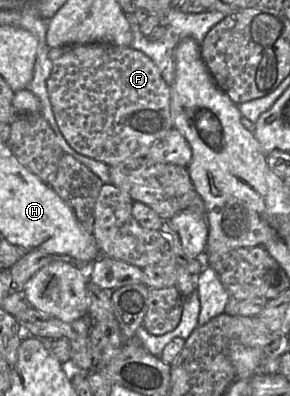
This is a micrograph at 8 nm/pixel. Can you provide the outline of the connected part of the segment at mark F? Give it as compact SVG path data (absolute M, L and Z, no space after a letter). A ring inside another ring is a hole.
M107 43L91 44L70 44L49 50L49 58L52 63L51 74L47 80L47 91L51 101L53 113L57 125L69 145L78 153L106 163L109 166L120 164L126 160L145 157L150 148L163 139L170 130L174 128L174 123L170 110L171 90L165 82L158 67L143 52L131 47L115 46Z

